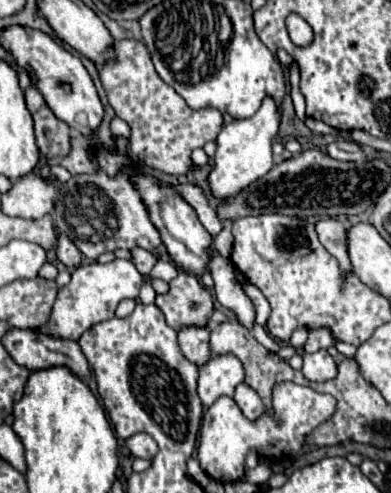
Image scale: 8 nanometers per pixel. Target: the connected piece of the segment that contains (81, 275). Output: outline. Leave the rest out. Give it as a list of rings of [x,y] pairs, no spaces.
[[[116,258],[108,264],[98,264],[98,262],[82,264],[82,266],[74,268],[70,284],[60,288],[52,316],[50,316],[48,324],[42,326],[40,330],[44,330],[46,334],[52,334],[52,336],[78,340],[82,336],[82,332],[88,330],[90,326],[112,318],[120,300],[124,300],[124,298],[136,300],[140,294],[142,282],[144,282],[142,274],[136,270],[136,266],[130,260]]]

